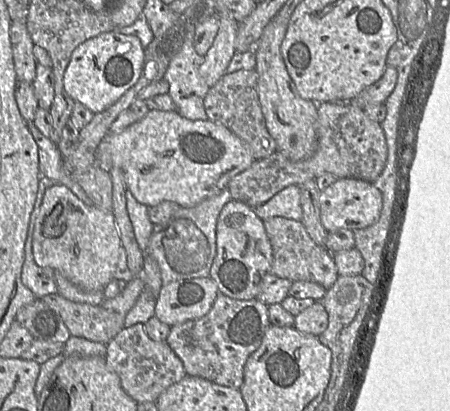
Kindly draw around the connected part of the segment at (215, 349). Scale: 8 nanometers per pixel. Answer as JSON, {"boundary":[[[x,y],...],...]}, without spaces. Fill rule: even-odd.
{"boundary":[[[219,293],[205,316],[172,326],[165,342],[182,361],[187,376],[239,389],[245,363],[260,346],[269,325],[268,306],[259,299],[237,300]]]}

